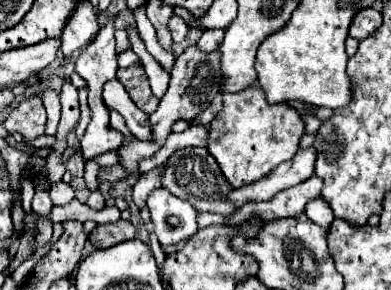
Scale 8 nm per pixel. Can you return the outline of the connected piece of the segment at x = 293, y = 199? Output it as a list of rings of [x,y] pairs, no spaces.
[[[311,176],[309,180],[281,190],[267,202],[247,202],[239,212],[229,218],[223,218],[215,213],[200,213],[197,217],[198,230],[212,224],[241,225],[249,218],[263,218],[263,220],[277,220],[277,218],[297,218],[303,214],[307,202],[319,198],[323,188],[323,180],[319,176]]]

